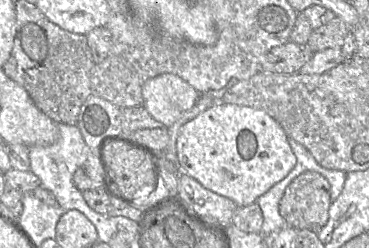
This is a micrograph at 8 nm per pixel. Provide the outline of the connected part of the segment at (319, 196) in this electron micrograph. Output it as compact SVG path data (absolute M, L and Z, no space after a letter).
M315 171L295 177L279 202L279 214L287 226L318 232L328 221L331 186Z

